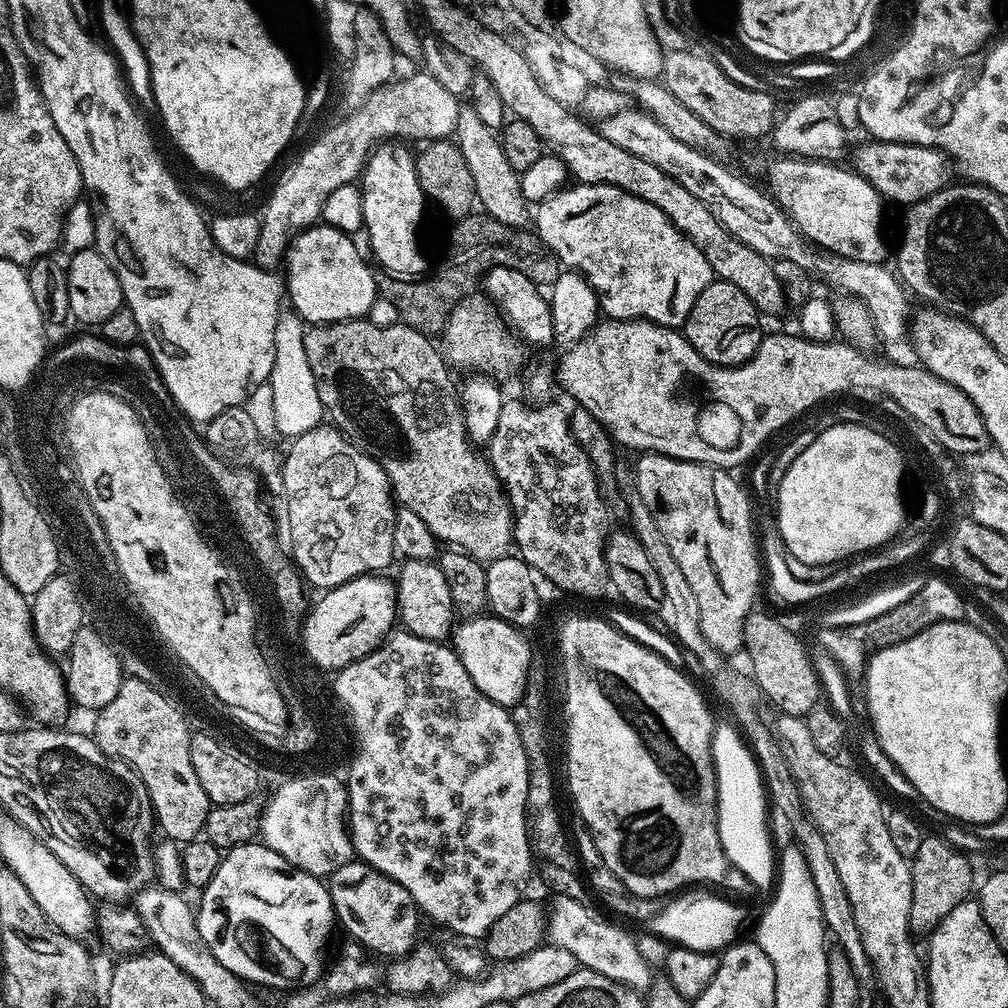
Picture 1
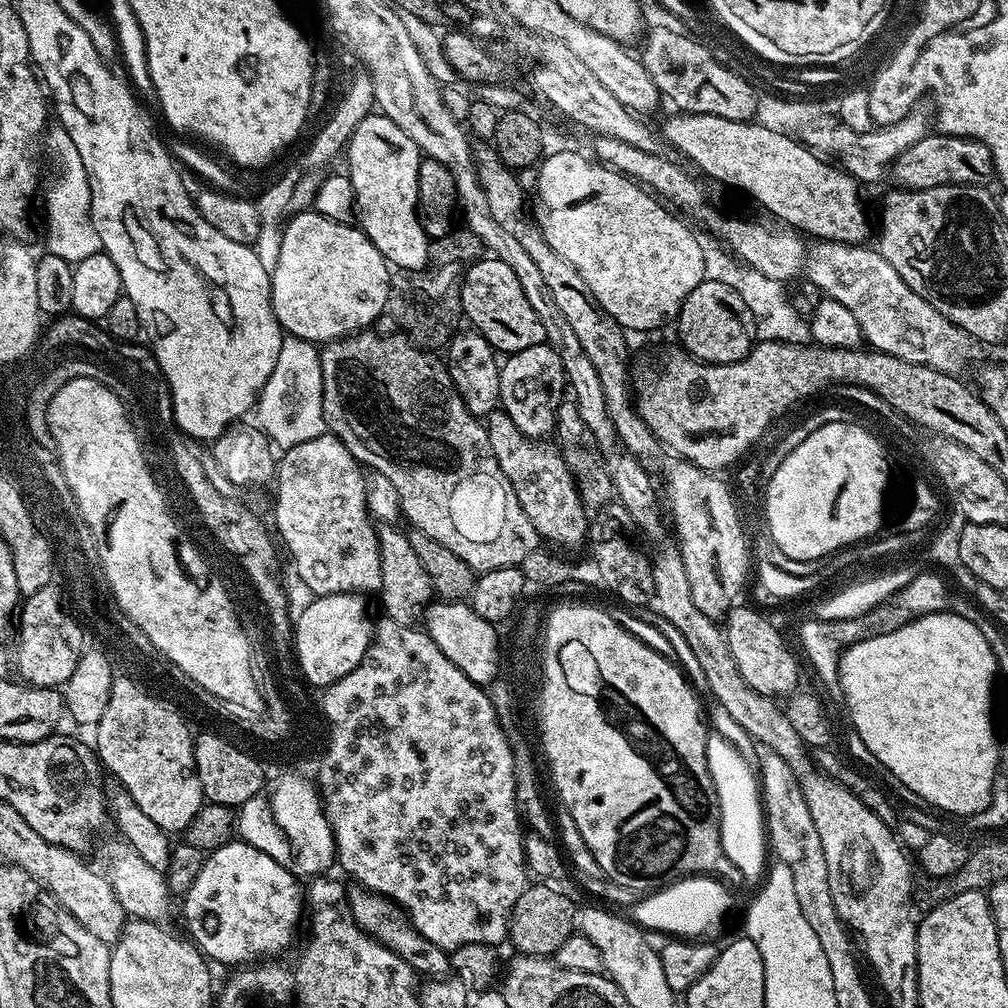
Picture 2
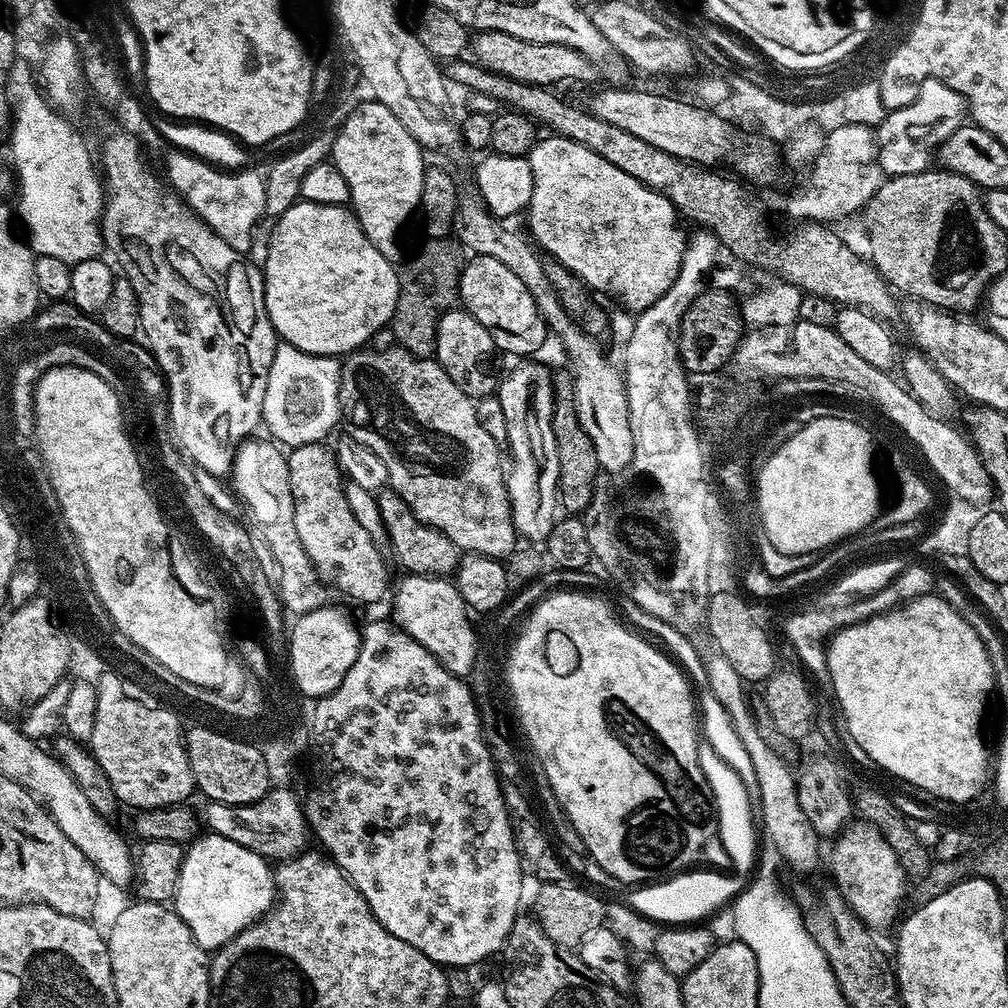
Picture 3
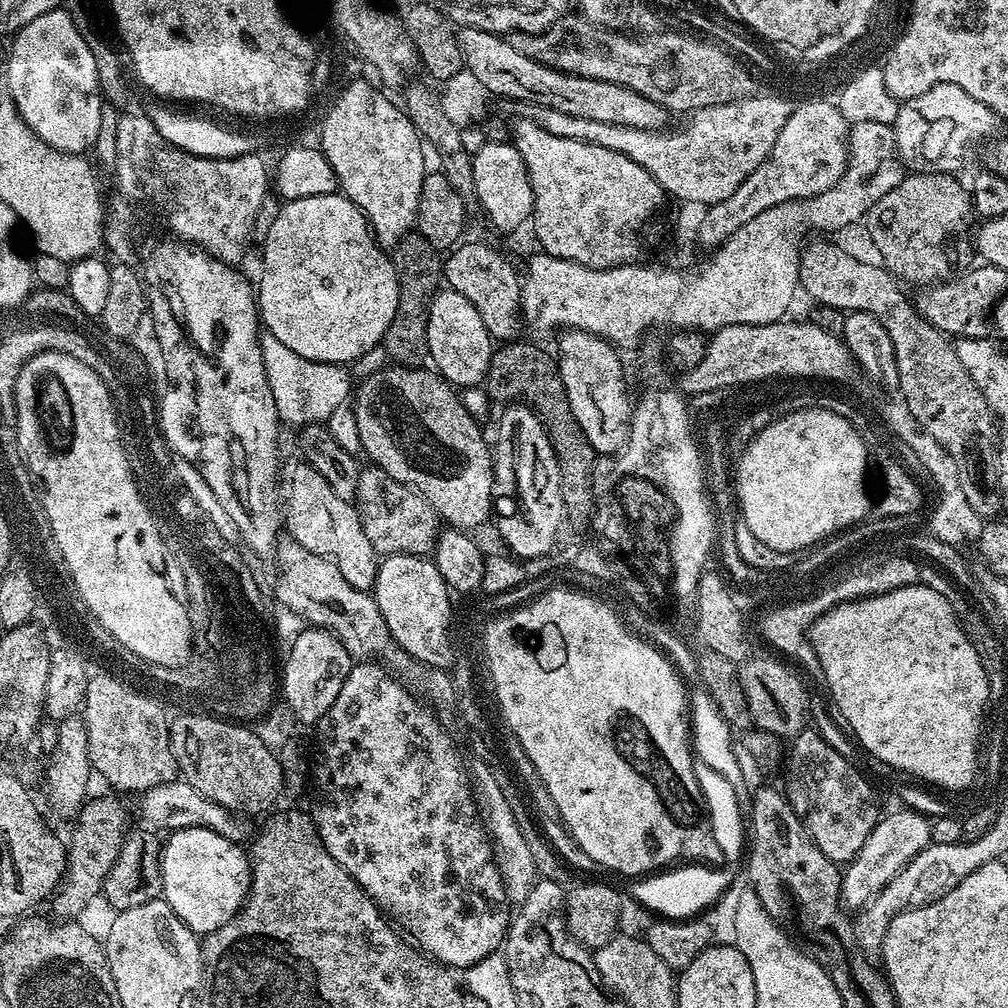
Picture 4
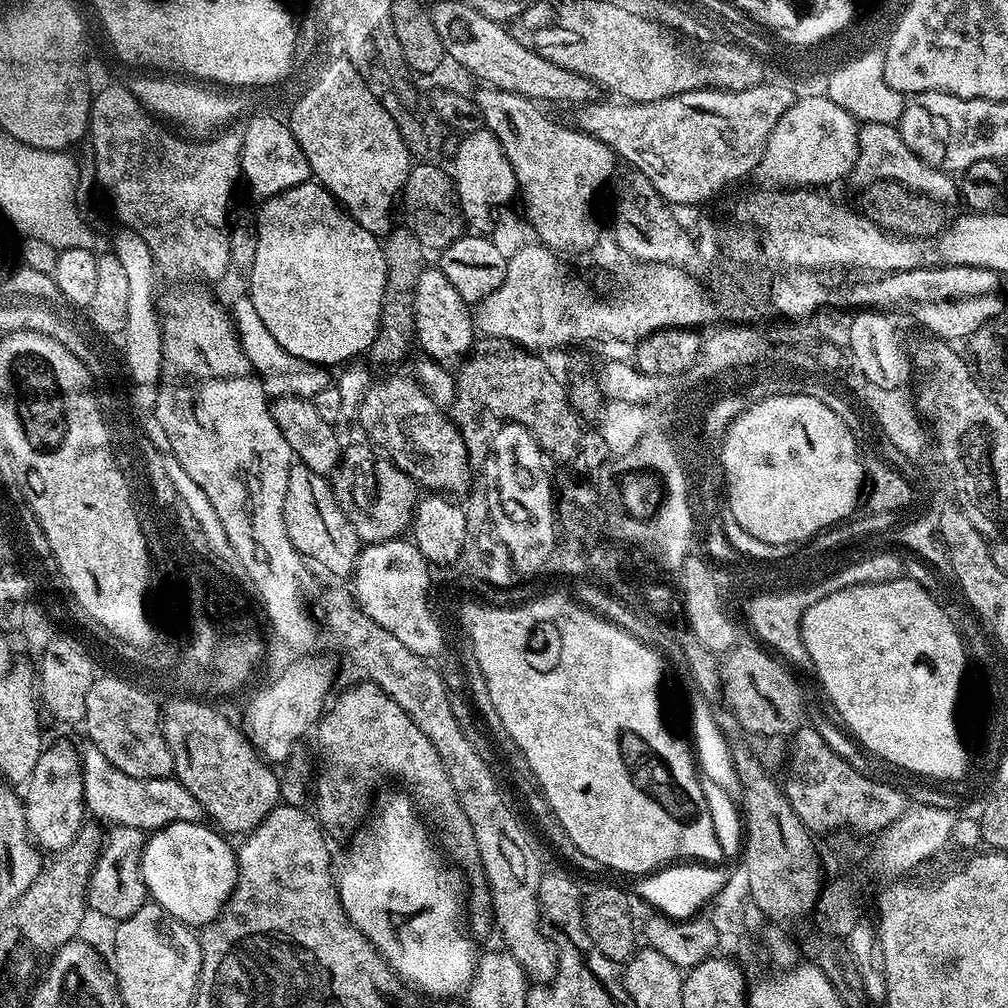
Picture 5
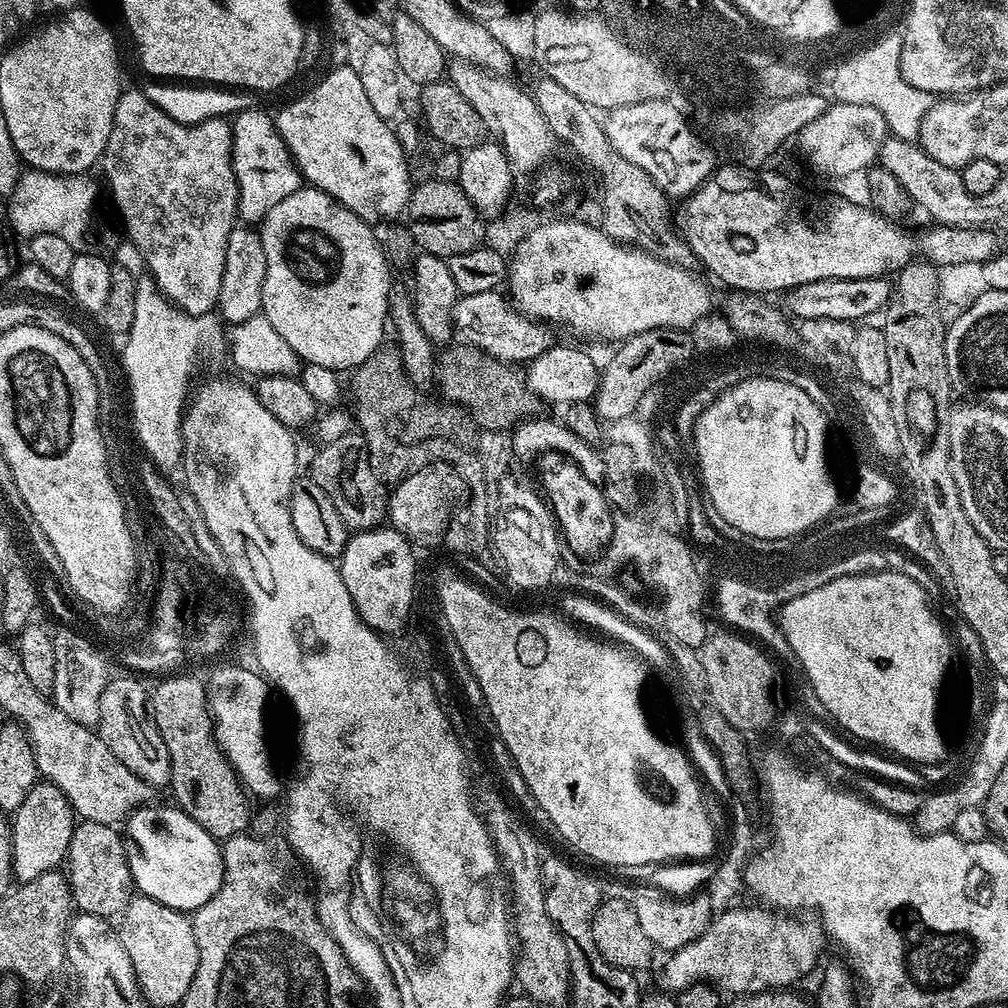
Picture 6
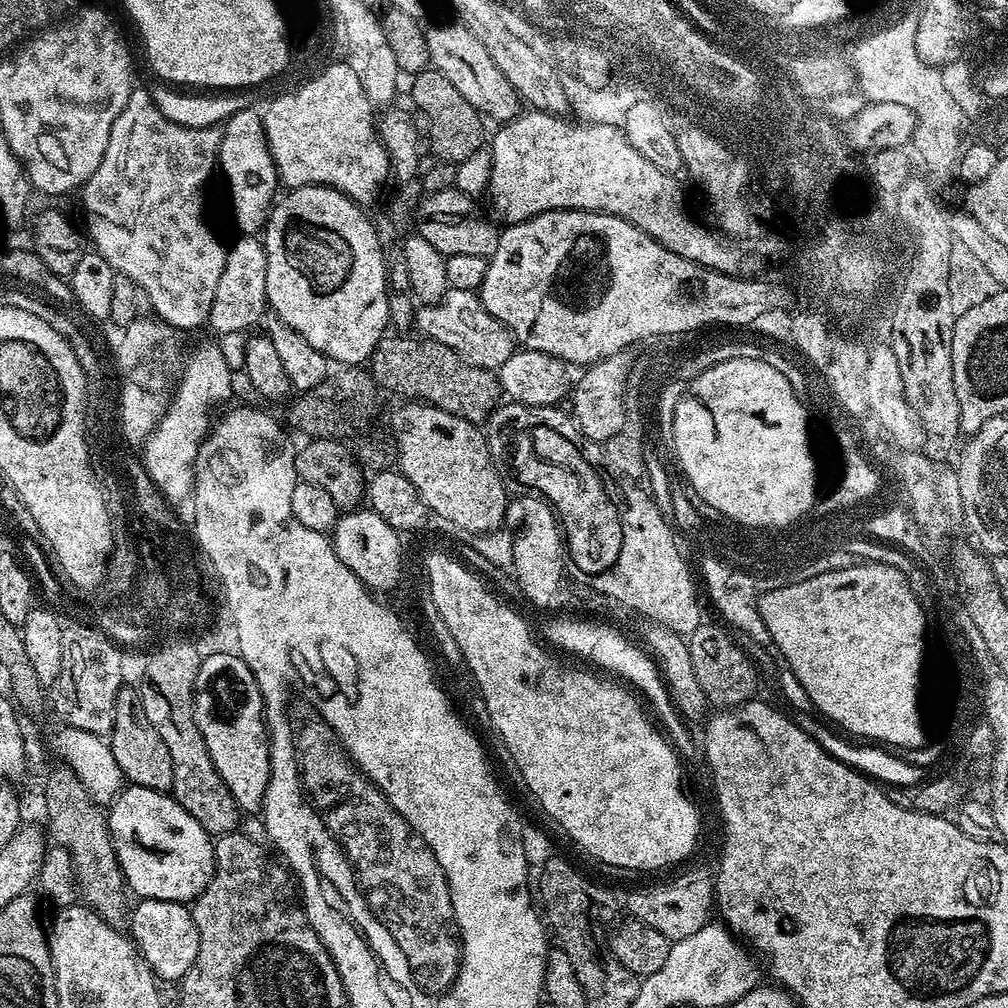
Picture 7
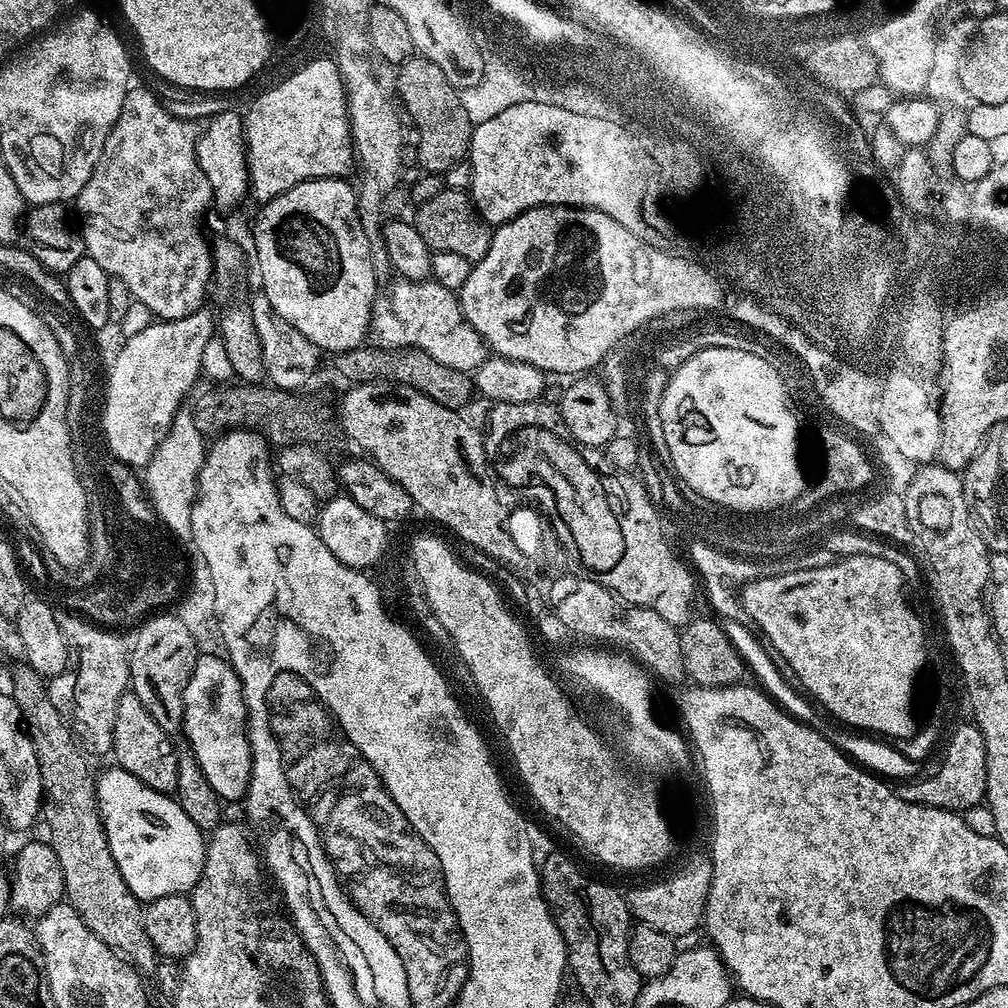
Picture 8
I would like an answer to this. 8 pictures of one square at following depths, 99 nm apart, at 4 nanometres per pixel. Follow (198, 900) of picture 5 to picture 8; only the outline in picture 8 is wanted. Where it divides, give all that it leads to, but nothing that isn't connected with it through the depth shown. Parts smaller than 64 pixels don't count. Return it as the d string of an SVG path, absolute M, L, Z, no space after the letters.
M111 766L98 776L96 783L97 806L104 823L110 851L118 864L118 870L126 880L126 885L141 902L191 893L198 882L204 865L205 833L182 810L180 801L169 793L159 792L134 778L126 769Z

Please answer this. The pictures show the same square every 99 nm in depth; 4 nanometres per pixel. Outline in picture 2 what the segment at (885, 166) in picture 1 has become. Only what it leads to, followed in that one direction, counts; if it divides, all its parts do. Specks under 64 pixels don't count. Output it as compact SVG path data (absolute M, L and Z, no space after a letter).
M929 134L923 136L910 150L906 150L892 163L891 179L896 179L901 189L917 192L947 184L987 185L994 176L994 161L990 150L977 140L965 136Z

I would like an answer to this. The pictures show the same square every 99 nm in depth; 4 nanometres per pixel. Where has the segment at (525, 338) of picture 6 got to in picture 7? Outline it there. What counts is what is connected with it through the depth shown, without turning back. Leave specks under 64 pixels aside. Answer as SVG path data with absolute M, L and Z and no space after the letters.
M449 288L447 294L435 304L426 304L415 309L414 328L421 337L437 340L454 351L468 364L475 367L498 370L514 351L511 332L492 319L482 306L479 295L470 290Z

